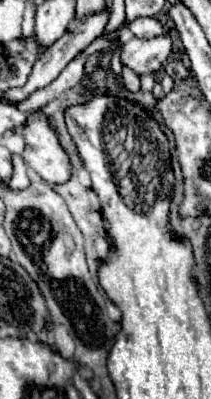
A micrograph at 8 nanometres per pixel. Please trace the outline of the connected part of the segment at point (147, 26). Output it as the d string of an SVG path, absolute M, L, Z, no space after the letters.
M144 16L144 18L138 18L138 20L134 20L130 24L130 32L134 36L138 36L138 38L152 38L152 36L162 34L164 28L162 28L160 20L152 20L152 18Z

